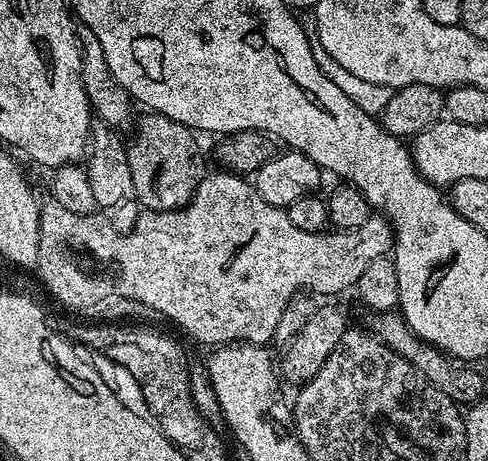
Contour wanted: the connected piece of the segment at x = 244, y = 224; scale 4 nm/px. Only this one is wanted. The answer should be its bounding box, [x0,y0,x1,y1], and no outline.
[35,172,393,347]

